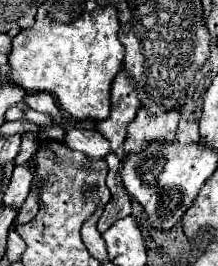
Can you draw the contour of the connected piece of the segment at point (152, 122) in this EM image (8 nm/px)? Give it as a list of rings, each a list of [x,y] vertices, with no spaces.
[[[138,109],[134,121],[128,125],[128,137],[124,141],[124,155],[140,153],[148,143],[170,143],[176,135],[180,119],[180,109],[160,113],[158,117],[148,115],[144,109]]]

